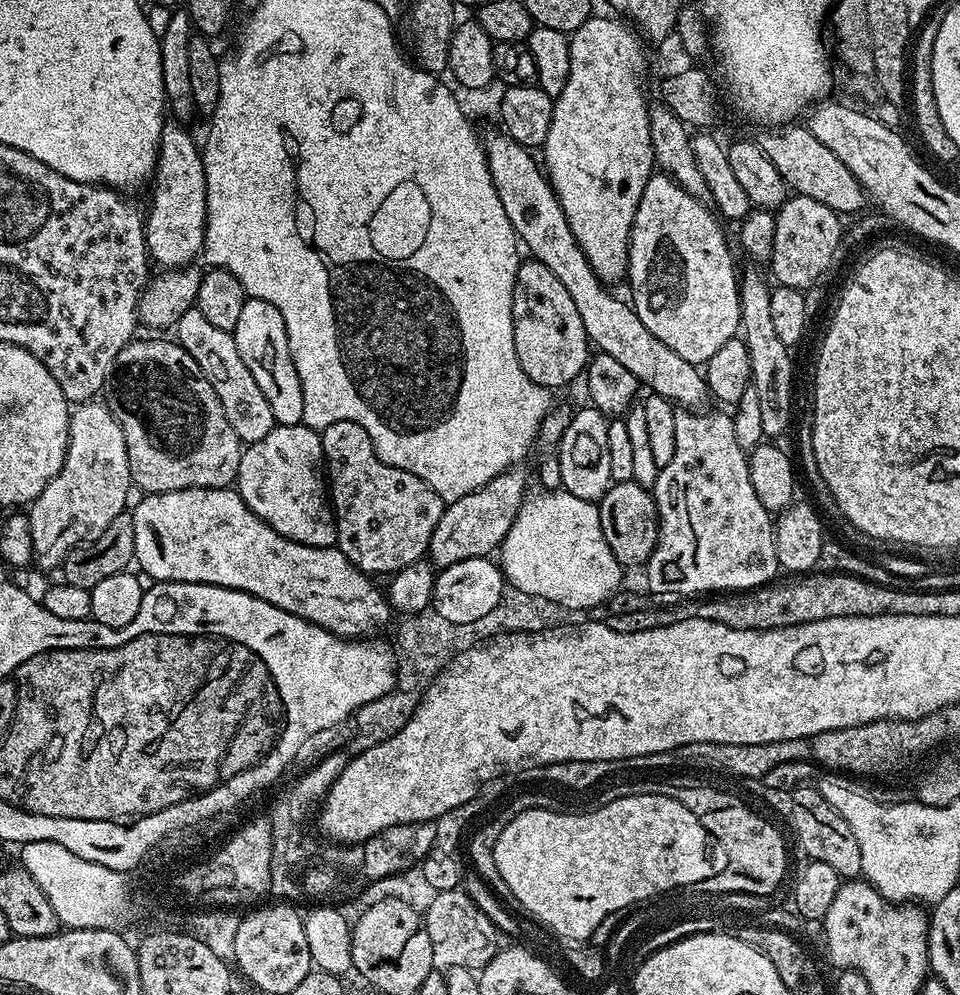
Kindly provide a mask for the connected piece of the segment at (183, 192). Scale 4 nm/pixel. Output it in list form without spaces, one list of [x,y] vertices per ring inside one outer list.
[[[180,122],[165,123],[160,135],[160,153],[156,155],[156,171],[154,184],[156,189],[152,192],[152,209],[146,212],[144,237],[148,243],[148,254],[153,261],[161,264],[160,268],[181,269],[191,265],[192,260],[204,251],[204,235],[208,225],[208,211],[206,210],[206,174],[204,173],[204,157],[198,144],[192,141],[185,125]]]

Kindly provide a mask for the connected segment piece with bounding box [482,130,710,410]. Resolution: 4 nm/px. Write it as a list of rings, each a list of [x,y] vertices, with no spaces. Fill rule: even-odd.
[[[503,130],[492,132],[488,137],[485,135],[482,143],[488,159],[490,176],[498,190],[498,198],[502,202],[502,208],[506,210],[506,218],[510,218],[510,226],[516,231],[517,241],[523,247],[525,244],[532,251],[529,252],[531,259],[542,262],[542,266],[547,266],[558,277],[558,282],[562,282],[562,286],[566,286],[570,298],[574,298],[574,306],[578,306],[578,314],[582,314],[582,326],[586,330],[589,341],[599,351],[610,354],[610,358],[616,359],[617,362],[622,362],[622,366],[626,366],[626,370],[630,370],[630,374],[634,374],[634,378],[640,381],[645,389],[648,388],[649,393],[666,398],[672,401],[673,405],[684,410],[696,410],[707,405],[704,403],[710,400],[710,393],[708,381],[704,379],[703,371],[697,365],[686,362],[686,358],[682,358],[682,354],[674,354],[674,350],[670,350],[670,346],[666,346],[666,342],[654,338],[654,334],[650,334],[650,330],[646,330],[646,326],[642,326],[642,318],[638,318],[638,314],[631,303],[624,301],[623,304],[618,297],[611,296],[604,289],[607,288],[605,281],[596,275],[582,250],[582,246],[578,246],[578,242],[570,230],[570,222],[558,202],[556,191],[549,184],[548,177],[542,171],[537,157],[535,160],[532,157],[535,155],[529,149],[523,148],[518,142],[514,142],[514,138],[510,138],[507,132]]]

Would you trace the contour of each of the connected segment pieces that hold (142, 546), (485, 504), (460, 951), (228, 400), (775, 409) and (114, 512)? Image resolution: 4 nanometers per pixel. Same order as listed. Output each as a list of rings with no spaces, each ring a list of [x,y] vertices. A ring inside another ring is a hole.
[[[235,487],[227,488],[187,488],[186,490],[174,490],[173,492],[154,492],[143,497],[137,508],[131,509],[132,521],[134,522],[134,550],[136,551],[134,560],[138,565],[139,571],[145,577],[153,576],[151,579],[156,582],[167,582],[169,580],[177,580],[186,583],[206,583],[213,584],[218,587],[233,588],[236,591],[244,591],[246,594],[256,595],[259,599],[264,599],[274,606],[278,606],[278,610],[286,610],[290,614],[294,614],[298,618],[308,620],[312,624],[322,626],[326,631],[333,632],[336,636],[345,638],[368,638],[376,632],[391,616],[394,616],[393,609],[390,607],[388,597],[375,584],[373,577],[369,573],[364,572],[358,566],[354,566],[350,562],[350,558],[346,558],[346,554],[342,554],[340,549],[335,546],[313,546],[310,544],[299,544],[298,541],[287,540],[282,534],[278,533],[270,525],[264,521],[261,516],[254,514],[248,509],[248,503],[241,498]]]
[[[520,466],[510,467],[486,482],[484,487],[451,501],[445,507],[428,543],[427,555],[437,569],[441,570],[470,558],[491,557],[499,549],[506,534],[517,527],[516,519],[529,491],[528,476],[522,469]]]
[[[462,888],[435,893],[425,906],[423,918],[432,944],[432,964],[435,969],[447,970],[462,966],[478,972],[486,967],[500,949],[500,935],[490,918]]]
[[[193,307],[180,318],[174,327],[175,343],[181,344],[198,362],[202,374],[214,386],[214,394],[218,394],[218,402],[222,402],[222,410],[226,414],[226,422],[238,434],[238,438],[245,445],[258,442],[270,434],[270,430],[275,428],[277,423],[274,418],[274,410],[270,410],[270,402],[266,402],[266,394],[258,390],[258,382],[254,382],[254,374],[246,367],[246,362],[242,362],[242,354],[238,354],[236,337],[226,330],[218,330],[210,321],[202,315],[202,310]]]
[[[748,272],[739,277],[740,286],[740,326],[742,339],[748,346],[751,386],[758,390],[759,411],[762,414],[764,436],[780,436],[792,420],[792,355],[774,331],[774,318],[770,314],[769,281],[760,272]]]
[[[93,398],[71,409],[68,418],[68,449],[62,470],[58,470],[58,474],[49,479],[42,494],[30,505],[27,518],[34,538],[32,559],[35,567],[59,569],[70,550],[80,547],[87,541],[96,540],[104,533],[106,526],[110,526],[110,522],[114,522],[114,518],[118,518],[118,514],[125,511],[127,504],[124,503],[128,500],[128,491],[133,491],[124,431],[116,421],[115,411],[107,403],[104,405],[99,404],[100,402],[99,399]]]

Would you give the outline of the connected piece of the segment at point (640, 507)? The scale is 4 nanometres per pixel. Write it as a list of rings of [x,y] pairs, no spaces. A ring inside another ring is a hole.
[[[633,479],[622,480],[613,483],[607,494],[598,501],[598,507],[602,534],[606,534],[606,542],[610,550],[614,550],[614,558],[618,558],[620,565],[628,570],[635,564],[647,565],[660,537],[660,515],[656,509],[655,495]]]

